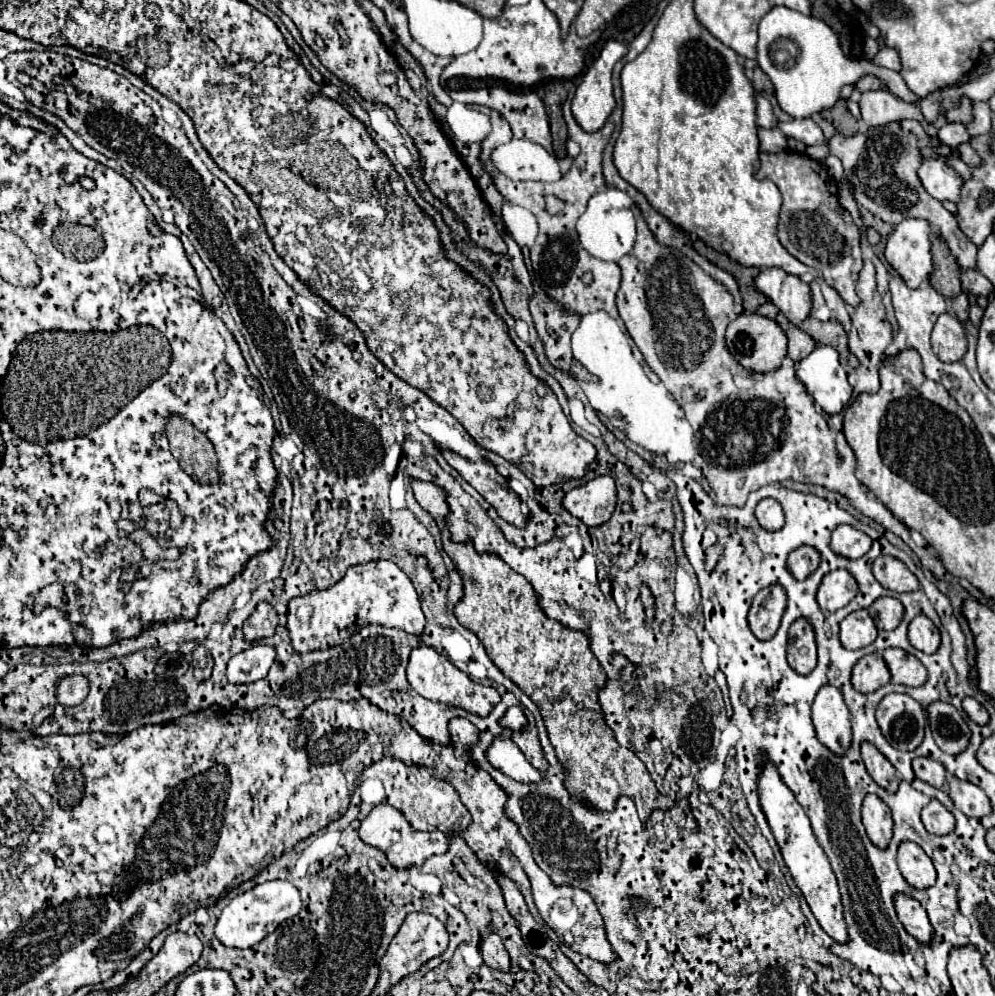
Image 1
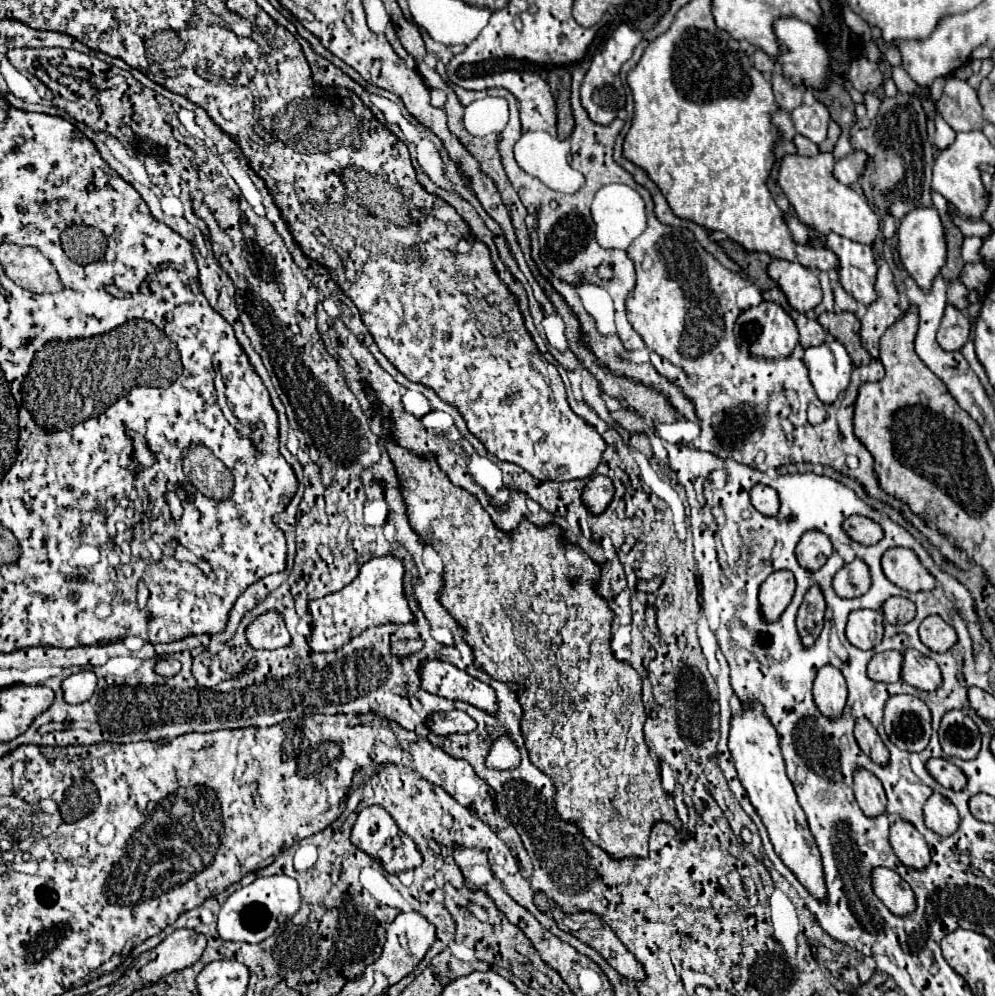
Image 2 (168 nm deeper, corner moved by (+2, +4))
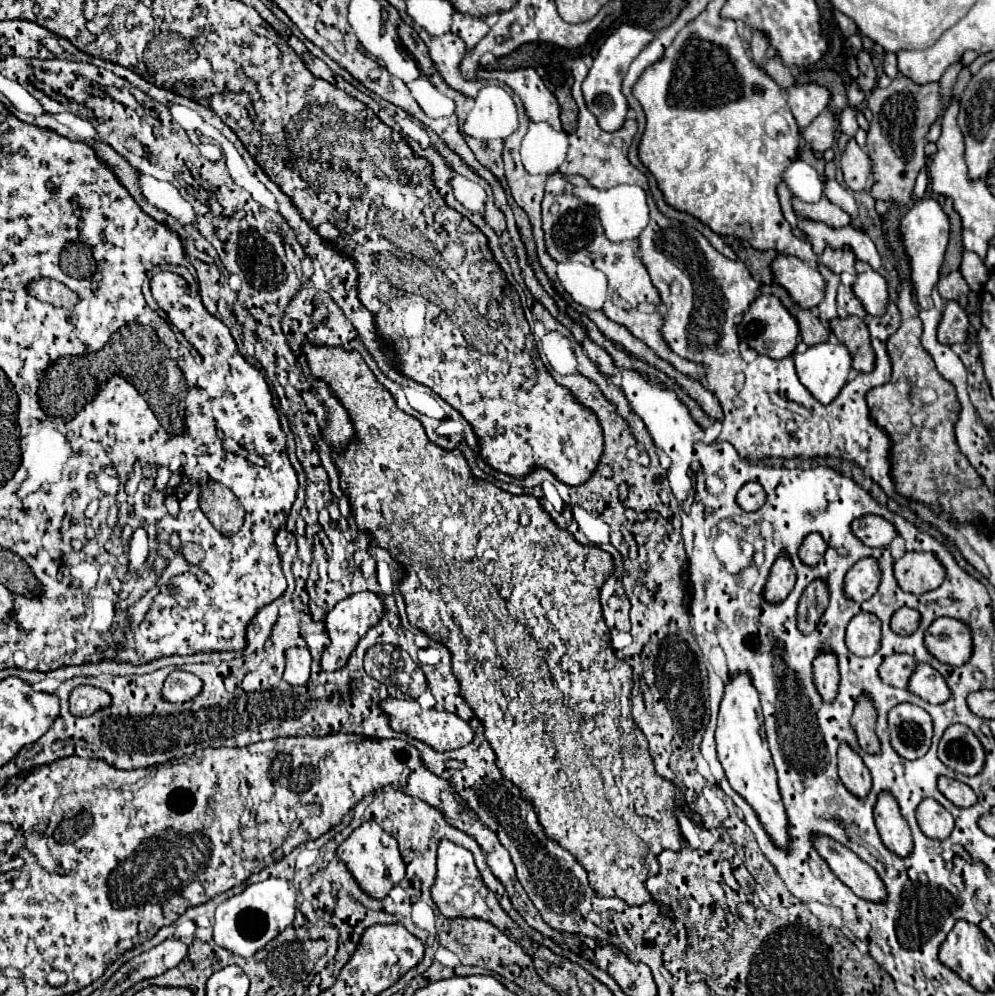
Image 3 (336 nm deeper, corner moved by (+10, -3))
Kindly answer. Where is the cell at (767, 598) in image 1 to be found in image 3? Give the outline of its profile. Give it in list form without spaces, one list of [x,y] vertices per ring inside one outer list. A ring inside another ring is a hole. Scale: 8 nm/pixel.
[[[780,555],[770,571],[764,597],[770,603],[780,603],[786,599],[786,595],[792,591],[796,581],[796,569],[792,567],[792,561],[786,555]]]

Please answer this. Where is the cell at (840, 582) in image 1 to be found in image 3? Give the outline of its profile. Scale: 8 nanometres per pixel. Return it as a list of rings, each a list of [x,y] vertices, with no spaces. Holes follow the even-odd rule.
[[[866,557],[854,563],[854,567],[846,573],[844,593],[854,601],[870,599],[880,585],[880,565],[876,559]]]

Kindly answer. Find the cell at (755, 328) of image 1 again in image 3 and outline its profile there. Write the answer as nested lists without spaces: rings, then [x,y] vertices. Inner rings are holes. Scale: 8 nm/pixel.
[[[760,295],[750,309],[744,313],[742,323],[738,325],[738,335],[742,341],[746,341],[752,349],[756,349],[762,355],[768,355],[772,359],[784,359],[790,357],[798,345],[800,331],[794,315],[776,299],[774,295]]]

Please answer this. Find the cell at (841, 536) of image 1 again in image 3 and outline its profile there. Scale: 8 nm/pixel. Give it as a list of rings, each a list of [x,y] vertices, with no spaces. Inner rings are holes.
[[[864,515],[852,523],[854,535],[868,547],[886,547],[898,537],[896,527],[880,515]]]

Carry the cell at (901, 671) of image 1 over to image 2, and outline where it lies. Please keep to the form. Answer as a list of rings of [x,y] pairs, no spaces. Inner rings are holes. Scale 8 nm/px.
[[[906,650],[904,652],[904,668],[902,668],[902,680],[910,686],[916,686],[920,690],[932,692],[940,686],[940,668],[934,660],[920,654],[918,650]]]

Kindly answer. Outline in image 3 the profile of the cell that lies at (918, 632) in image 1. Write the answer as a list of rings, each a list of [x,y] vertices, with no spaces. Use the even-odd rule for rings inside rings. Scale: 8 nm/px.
[[[940,617],[926,631],[926,649],[942,663],[964,665],[972,657],[972,631],[960,619]]]

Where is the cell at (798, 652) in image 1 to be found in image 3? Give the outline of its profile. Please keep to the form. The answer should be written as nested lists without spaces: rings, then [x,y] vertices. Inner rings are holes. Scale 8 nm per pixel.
[[[814,579],[802,593],[798,605],[798,627],[802,633],[812,633],[828,607],[828,585],[824,579]]]

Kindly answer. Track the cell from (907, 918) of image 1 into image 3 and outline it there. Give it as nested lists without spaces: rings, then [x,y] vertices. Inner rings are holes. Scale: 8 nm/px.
[[[812,835],[812,845],[818,855],[828,863],[832,873],[848,885],[858,897],[868,901],[882,901],[886,897],[886,889],[876,871],[864,863],[856,853],[848,851],[842,843],[828,839],[826,835]]]

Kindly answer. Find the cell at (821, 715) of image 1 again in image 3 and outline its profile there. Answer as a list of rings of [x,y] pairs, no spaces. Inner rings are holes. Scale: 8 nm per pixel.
[[[818,653],[814,659],[814,683],[818,693],[826,699],[832,701],[838,691],[838,659],[834,653]]]

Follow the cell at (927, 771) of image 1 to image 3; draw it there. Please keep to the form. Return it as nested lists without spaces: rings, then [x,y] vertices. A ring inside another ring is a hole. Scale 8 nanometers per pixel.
[[[940,777],[938,781],[938,789],[958,807],[972,807],[976,803],[976,793],[966,785],[960,783],[956,779],[948,779],[948,777]]]

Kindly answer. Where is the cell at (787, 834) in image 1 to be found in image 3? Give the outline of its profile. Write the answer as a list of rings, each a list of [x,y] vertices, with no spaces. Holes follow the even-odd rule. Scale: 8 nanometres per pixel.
[[[744,671],[730,675],[730,679],[724,683],[724,697],[720,703],[718,727],[716,727],[716,745],[718,745],[718,759],[724,767],[724,773],[732,789],[738,795],[742,795],[750,803],[750,807],[758,813],[772,841],[778,847],[786,847],[790,839],[788,837],[788,817],[782,805],[776,769],[774,769],[772,755],[766,743],[760,697],[758,697],[756,687],[752,685],[752,675]]]

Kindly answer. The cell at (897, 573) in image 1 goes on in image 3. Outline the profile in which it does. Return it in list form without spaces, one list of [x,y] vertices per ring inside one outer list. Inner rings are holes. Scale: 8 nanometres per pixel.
[[[910,551],[896,561],[894,575],[904,591],[920,595],[938,589],[946,577],[946,569],[936,553]]]

